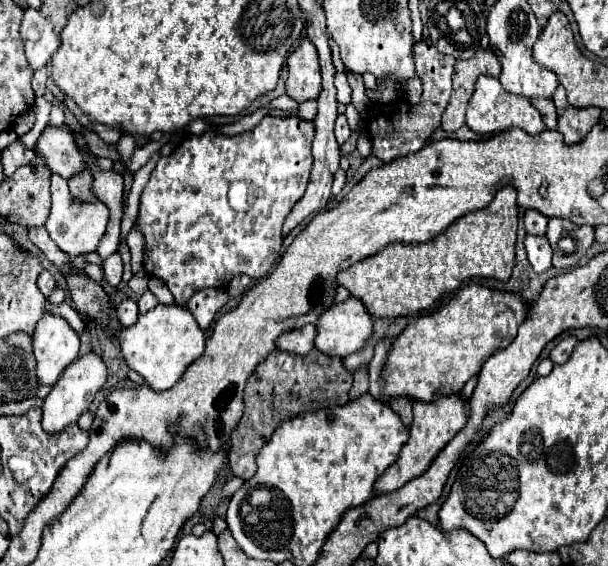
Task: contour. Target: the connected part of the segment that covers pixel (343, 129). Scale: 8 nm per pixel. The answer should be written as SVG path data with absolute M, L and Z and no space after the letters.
M338 114L338 120L336 120L336 140L338 140L338 144L344 144L348 138L350 138L350 126L346 122L346 116Z

